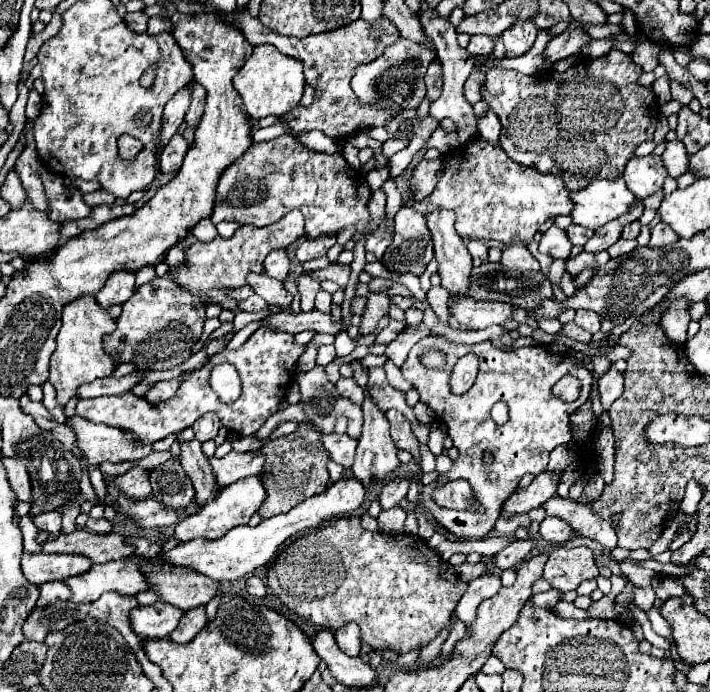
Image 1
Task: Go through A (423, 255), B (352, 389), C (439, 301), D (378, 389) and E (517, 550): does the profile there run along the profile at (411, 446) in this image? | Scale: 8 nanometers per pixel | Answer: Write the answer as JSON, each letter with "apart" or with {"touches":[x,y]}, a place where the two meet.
{"A":"apart","B":"apart","C":"apart","D":{"touches":[400,413]},"E":"apart"}

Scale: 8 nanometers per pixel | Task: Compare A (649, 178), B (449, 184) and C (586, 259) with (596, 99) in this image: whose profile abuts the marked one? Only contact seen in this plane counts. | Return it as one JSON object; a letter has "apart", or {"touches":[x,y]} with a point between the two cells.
{"A":{"touches":[626,164]},"B":{"touches":[534,167]},"C":"apart"}

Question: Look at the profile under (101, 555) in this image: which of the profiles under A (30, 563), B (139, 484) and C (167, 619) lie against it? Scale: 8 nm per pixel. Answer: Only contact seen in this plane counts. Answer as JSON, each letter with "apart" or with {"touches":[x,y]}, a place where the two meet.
{"A":{"touches":[69,553]},"B":"apart","C":"apart"}

